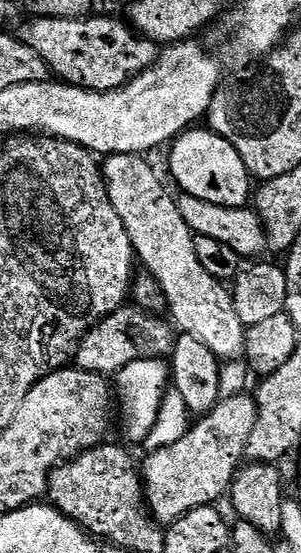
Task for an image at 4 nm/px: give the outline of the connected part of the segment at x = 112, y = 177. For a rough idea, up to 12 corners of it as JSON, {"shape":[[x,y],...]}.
{"shape":[[139,154],[102,164],[109,201],[183,334],[244,353],[233,293],[197,259]]}

